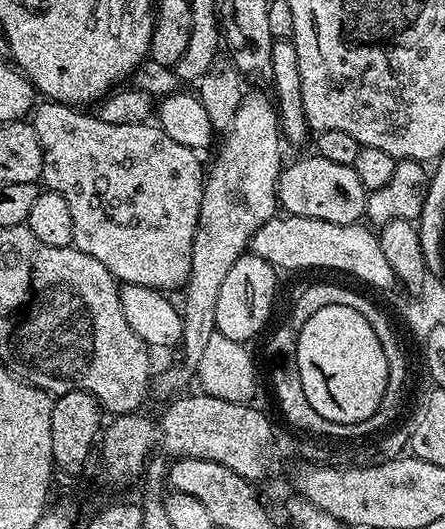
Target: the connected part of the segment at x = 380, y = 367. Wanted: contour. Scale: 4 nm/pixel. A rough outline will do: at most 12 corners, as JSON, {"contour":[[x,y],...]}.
{"contour":[[348,305],[297,328],[300,385],[333,423],[379,414],[384,349]]}

